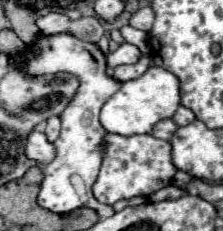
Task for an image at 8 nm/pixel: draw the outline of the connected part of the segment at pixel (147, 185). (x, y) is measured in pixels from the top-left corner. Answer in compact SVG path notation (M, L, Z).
M106 135L106 157L102 161L100 175L92 191L100 203L108 203L108 205L138 195L148 197L154 191L170 185L176 171L178 169L172 163L172 145L168 141L156 139L152 135L134 135L130 139L122 135Z

